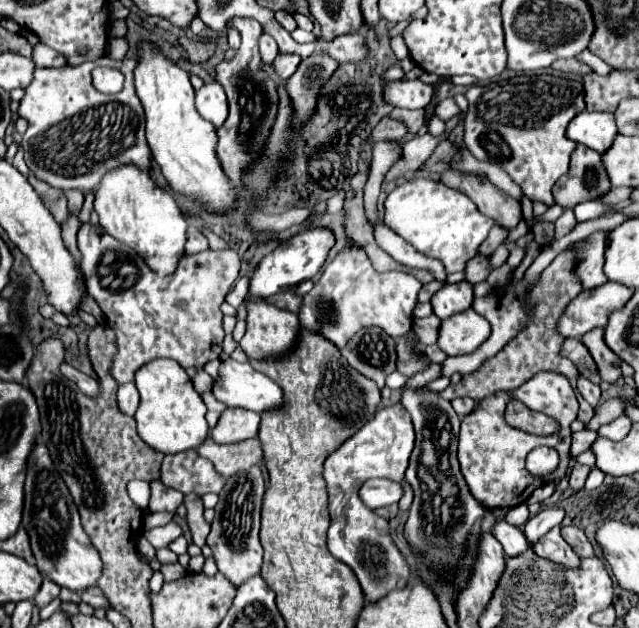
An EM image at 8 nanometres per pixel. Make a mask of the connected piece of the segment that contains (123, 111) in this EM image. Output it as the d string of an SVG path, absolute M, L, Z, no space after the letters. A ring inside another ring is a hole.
M101 56L95 62L85 62L81 66L63 66L63 68L41 68L35 66L35 74L31 84L25 88L23 98L19 100L19 118L27 120L27 132L23 134L23 150L25 150L25 162L33 174L39 174L45 182L51 182L51 186L59 186L61 190L93 190L99 186L99 178L107 170L113 170L123 164L137 164L139 168L149 168L149 156L151 150L145 140L145 118L141 118L143 108L135 94L133 86L133 68L135 60L121 60L115 62L107 56ZM97 66L109 66L117 68L123 76L123 90L117 94L103 94L95 90L91 82L91 72Z

